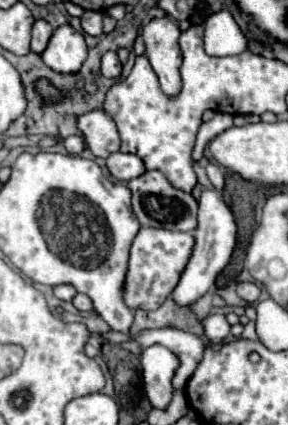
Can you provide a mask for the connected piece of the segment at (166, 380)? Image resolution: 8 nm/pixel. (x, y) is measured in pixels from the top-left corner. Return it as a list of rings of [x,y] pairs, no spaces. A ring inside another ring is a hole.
[[[150,345],[140,355],[144,389],[156,409],[164,409],[174,393],[172,377],[180,365],[180,359],[164,345]]]

